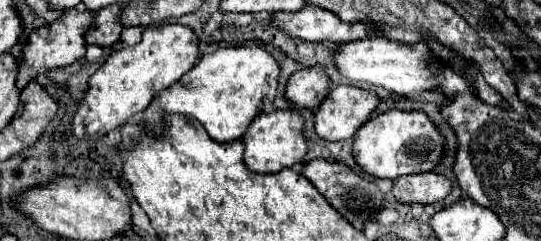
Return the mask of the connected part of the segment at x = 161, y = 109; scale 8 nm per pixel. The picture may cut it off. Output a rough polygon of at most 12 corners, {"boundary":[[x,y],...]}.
{"boundary":[[264,48],[202,56],[142,114],[196,118],[240,140],[274,102],[280,66]]}

